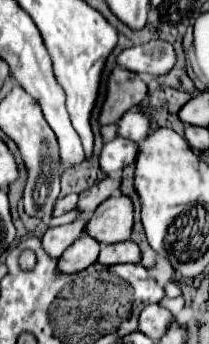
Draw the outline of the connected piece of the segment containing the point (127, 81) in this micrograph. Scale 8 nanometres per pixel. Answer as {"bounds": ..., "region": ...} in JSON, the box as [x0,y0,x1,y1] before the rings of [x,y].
{"bounds":[99,66,147,124],"region":[[[113,66],[107,78],[107,92],[99,112],[99,124],[115,124],[125,114],[125,110],[137,106],[145,96],[147,86],[137,74]]]}

